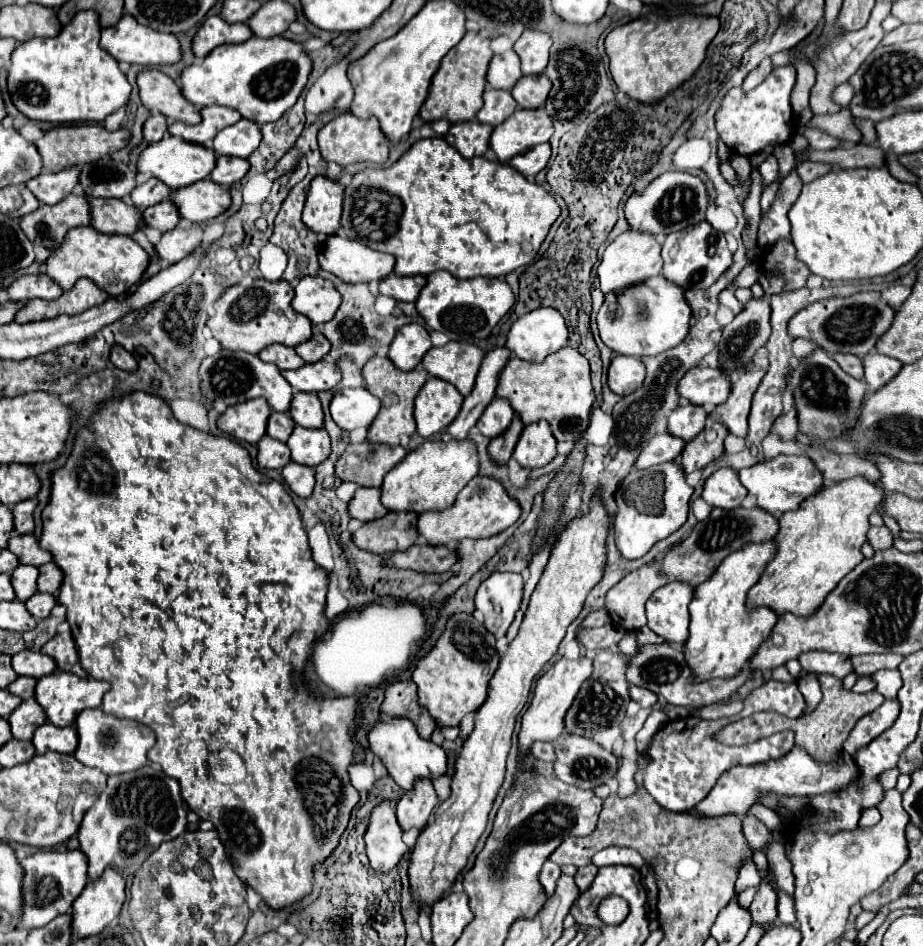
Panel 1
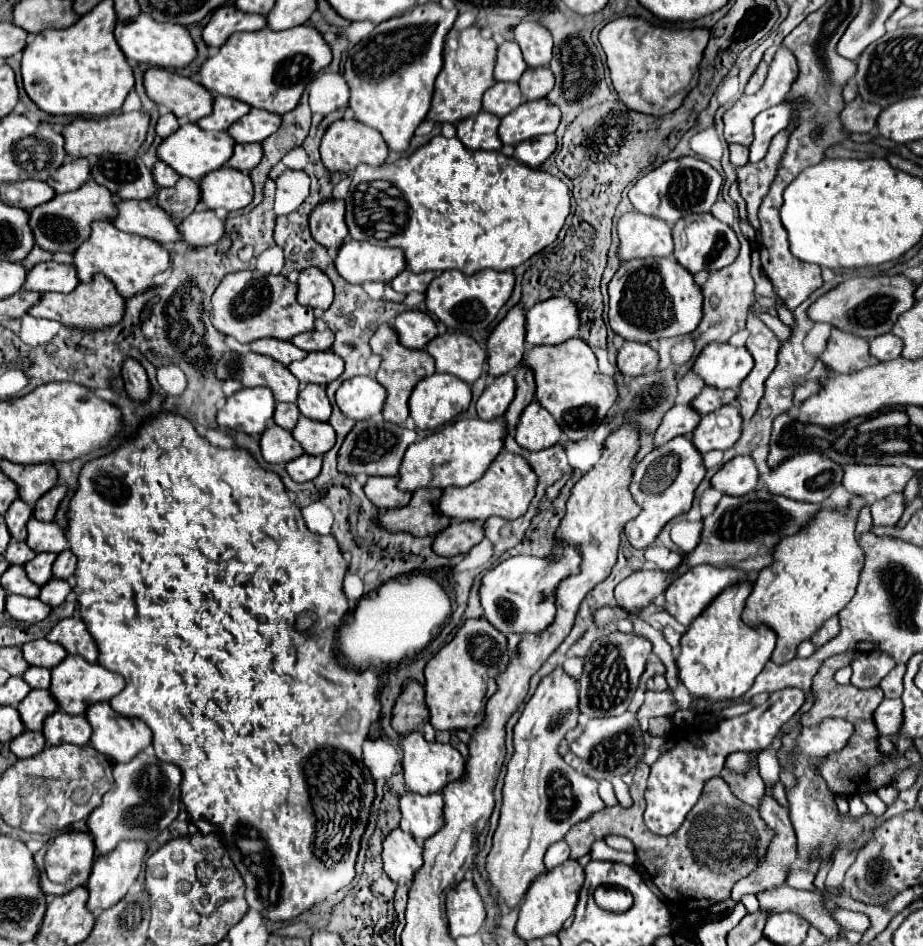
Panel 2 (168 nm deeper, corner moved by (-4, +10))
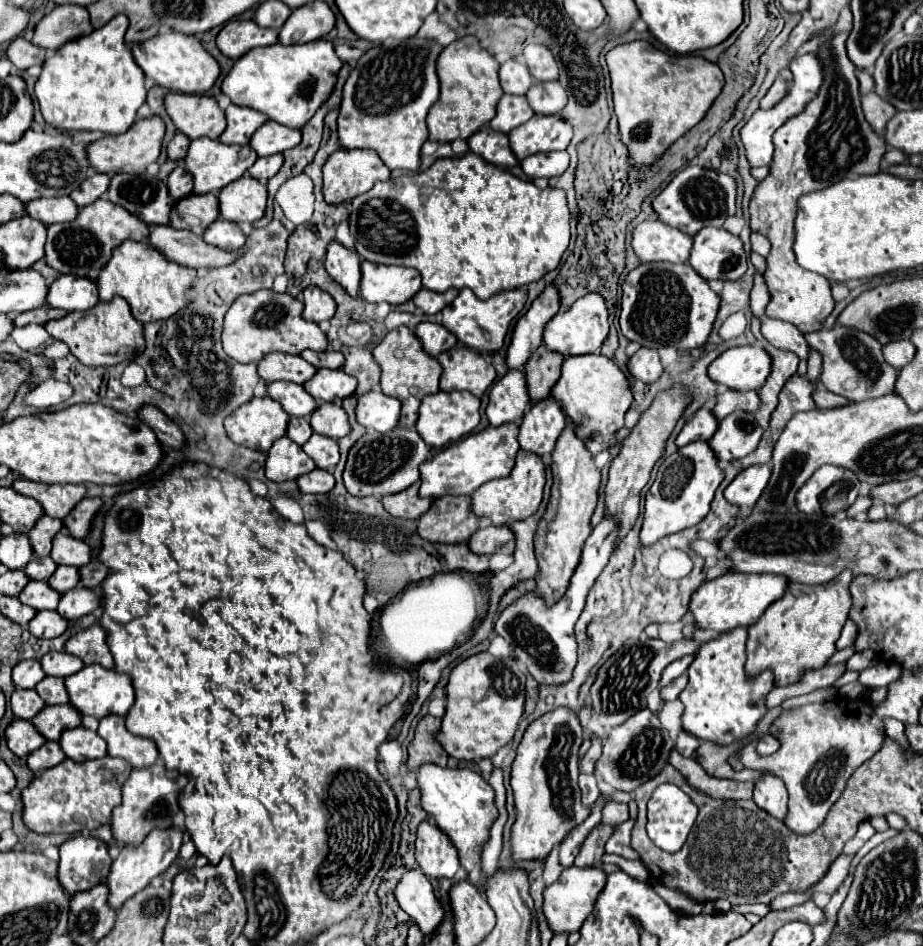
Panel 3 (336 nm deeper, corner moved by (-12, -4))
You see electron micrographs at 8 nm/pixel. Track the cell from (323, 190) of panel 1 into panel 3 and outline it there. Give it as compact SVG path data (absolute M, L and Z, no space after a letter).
M332 240L326 252L326 270L336 282L340 282L340 286L348 290L348 294L358 296L360 256L354 250L346 248L338 240Z

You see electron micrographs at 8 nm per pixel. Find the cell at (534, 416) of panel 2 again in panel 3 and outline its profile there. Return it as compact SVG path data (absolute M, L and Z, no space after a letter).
M554 398L536 402L524 414L518 436L520 448L548 460L548 456L556 448L556 440L560 438L564 426L566 416Z

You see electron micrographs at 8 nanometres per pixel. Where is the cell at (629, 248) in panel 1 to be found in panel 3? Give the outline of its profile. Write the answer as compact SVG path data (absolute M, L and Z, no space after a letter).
M644 220L632 230L632 248L640 262L688 262L692 238L658 220Z

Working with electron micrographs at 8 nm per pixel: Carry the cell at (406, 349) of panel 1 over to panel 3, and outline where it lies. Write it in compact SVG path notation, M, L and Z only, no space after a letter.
M420 322L414 328L414 334L422 342L422 348L434 358L444 350L450 350L458 342L456 336L450 334L442 324L432 324L432 322Z

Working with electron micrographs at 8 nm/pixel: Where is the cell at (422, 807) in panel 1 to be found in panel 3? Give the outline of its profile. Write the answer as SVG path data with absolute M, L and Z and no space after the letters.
M422 820L416 832L416 862L418 868L434 882L440 878L454 878L460 870L458 850L436 824Z

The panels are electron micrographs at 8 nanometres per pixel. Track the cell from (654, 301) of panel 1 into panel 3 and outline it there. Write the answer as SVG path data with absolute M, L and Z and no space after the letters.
M650 262L632 270L622 284L622 334L644 348L676 346L678 350L700 348L712 332L718 314L720 296L710 290L708 282L694 272L690 264Z

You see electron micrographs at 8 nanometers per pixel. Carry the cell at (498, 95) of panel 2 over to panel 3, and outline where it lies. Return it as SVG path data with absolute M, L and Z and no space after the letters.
M504 94L498 102L496 108L496 116L490 120L490 126L498 132L510 132L516 126L524 124L526 120L530 120L534 116L526 96L512 96L512 94Z

